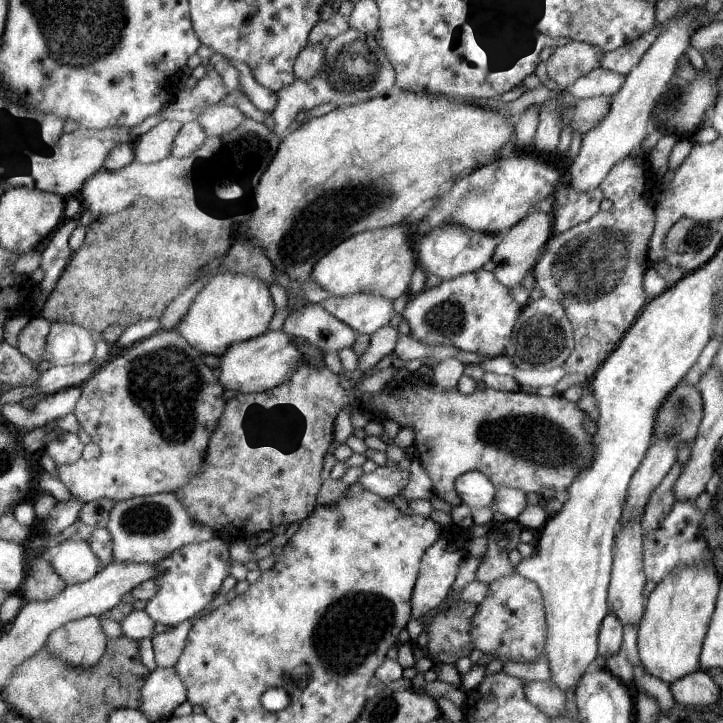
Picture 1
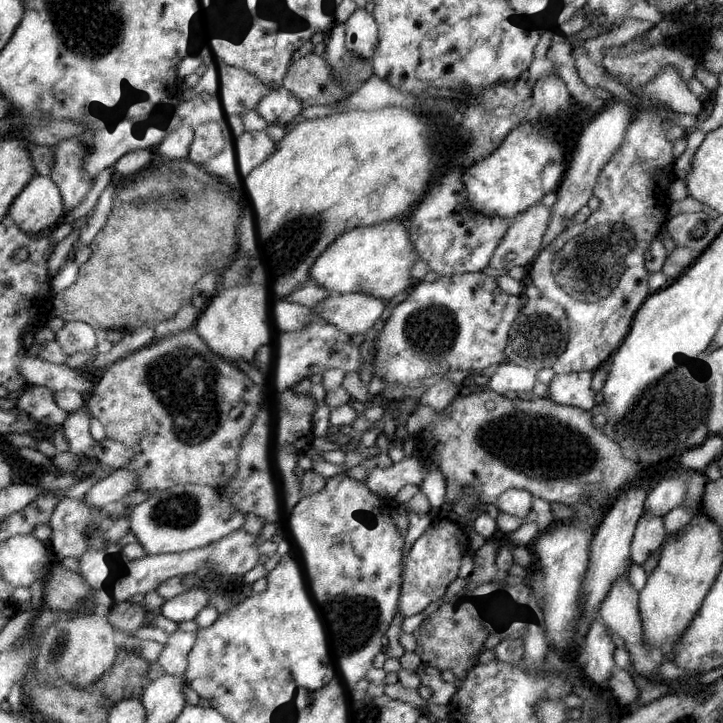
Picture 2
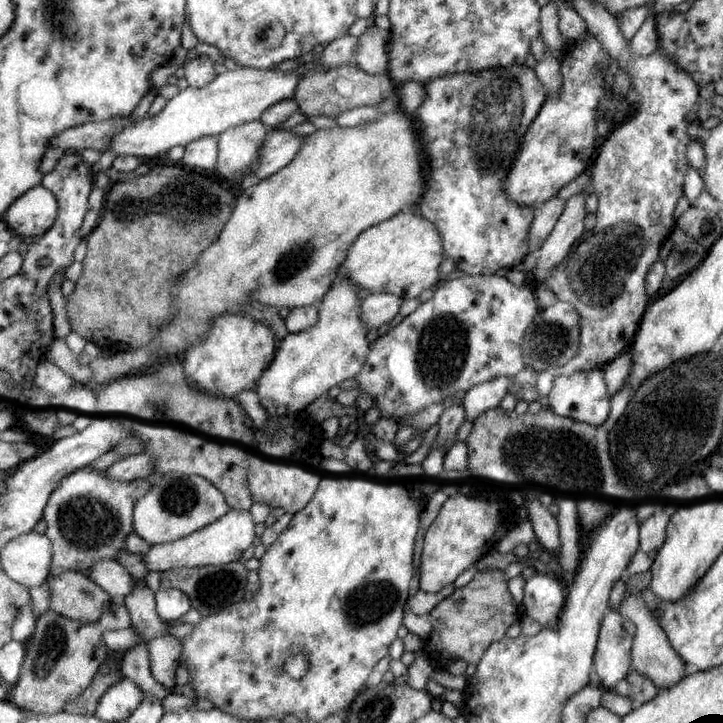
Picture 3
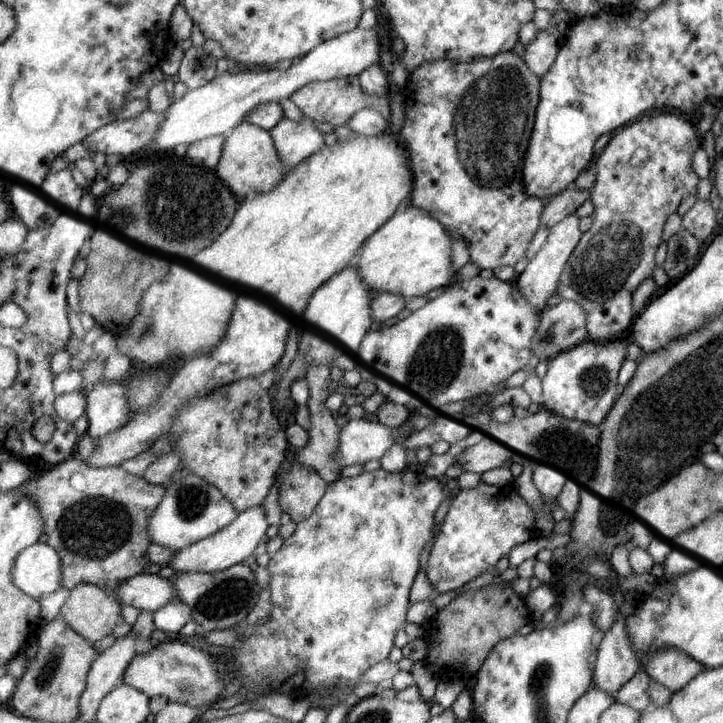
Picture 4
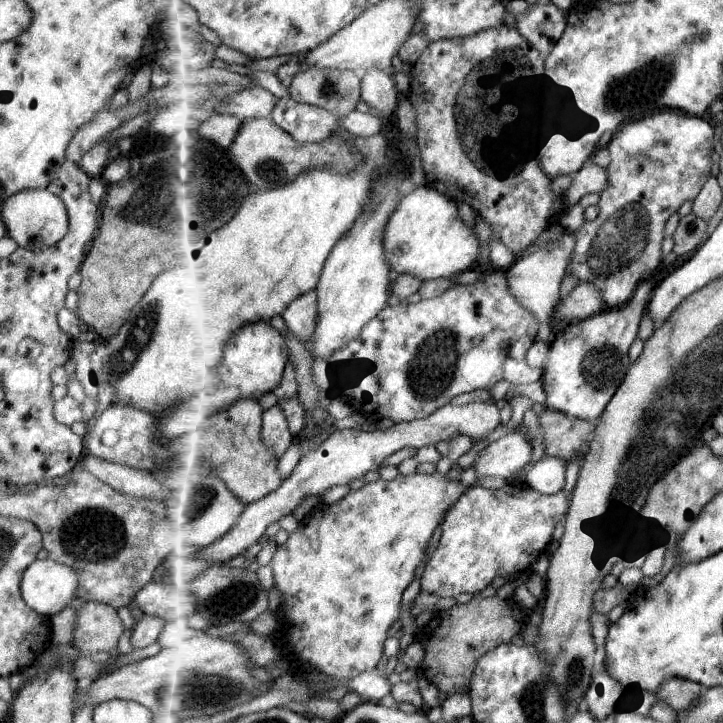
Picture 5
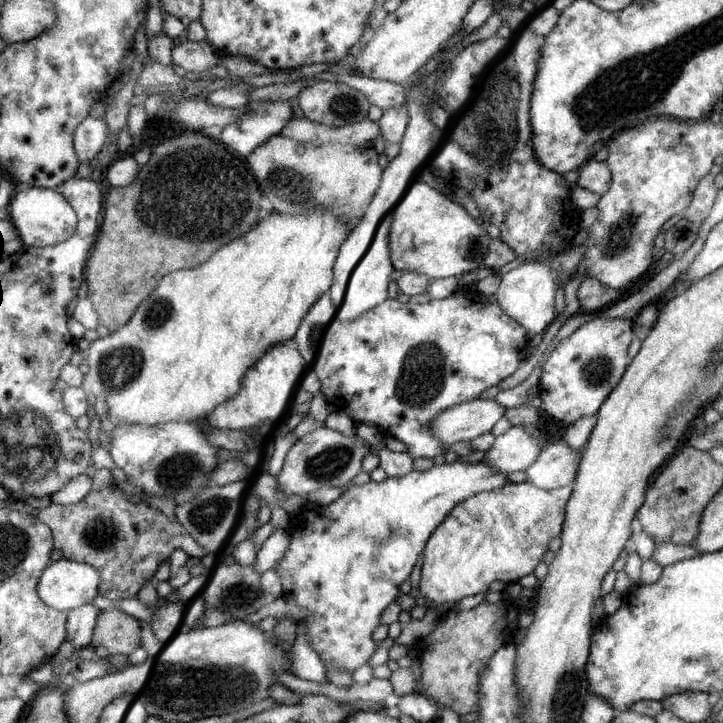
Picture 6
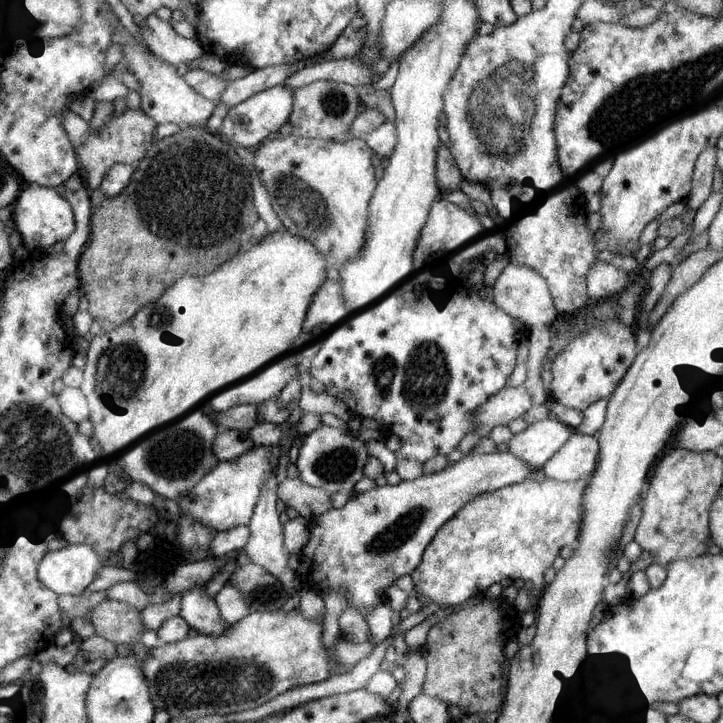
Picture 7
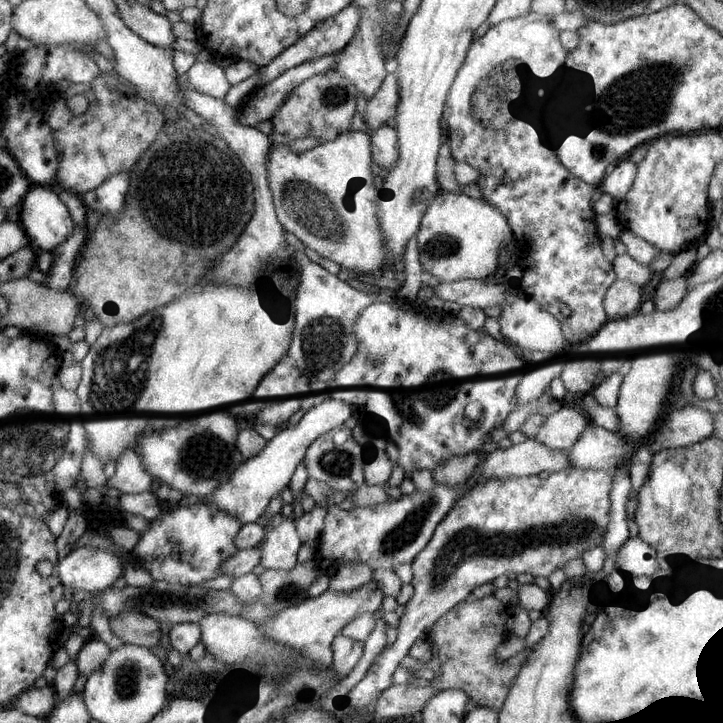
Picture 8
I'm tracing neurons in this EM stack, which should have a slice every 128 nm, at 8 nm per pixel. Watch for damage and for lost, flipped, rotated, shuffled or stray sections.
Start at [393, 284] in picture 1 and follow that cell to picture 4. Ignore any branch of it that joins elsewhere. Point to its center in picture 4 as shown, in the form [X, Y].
[410, 255]

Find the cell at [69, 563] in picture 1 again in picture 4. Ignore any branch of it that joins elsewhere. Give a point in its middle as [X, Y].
[149, 592]

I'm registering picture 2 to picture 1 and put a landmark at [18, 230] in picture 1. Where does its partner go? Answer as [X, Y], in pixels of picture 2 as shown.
[24, 229]

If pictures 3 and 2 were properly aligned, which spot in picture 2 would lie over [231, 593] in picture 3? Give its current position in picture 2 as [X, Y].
[245, 600]

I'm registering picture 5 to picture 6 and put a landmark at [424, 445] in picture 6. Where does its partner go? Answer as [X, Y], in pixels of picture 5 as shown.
[436, 447]

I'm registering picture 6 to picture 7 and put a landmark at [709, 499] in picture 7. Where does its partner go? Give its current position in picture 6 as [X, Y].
[707, 499]

